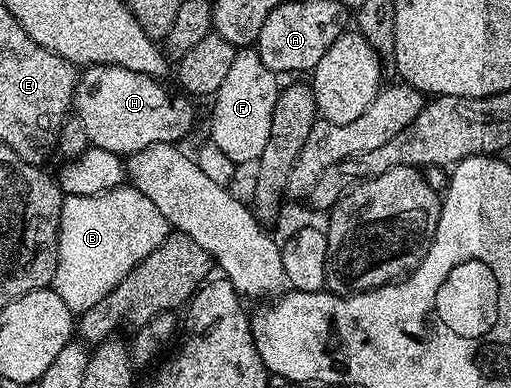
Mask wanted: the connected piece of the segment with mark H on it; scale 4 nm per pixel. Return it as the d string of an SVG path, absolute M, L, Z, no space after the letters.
M99 64L85 67L78 79L78 87L74 89L73 109L87 132L89 145L119 156L131 156L165 142L181 143L181 138L194 126L194 106L185 93L169 94L158 82L161 81L155 75L132 72L123 66Z

